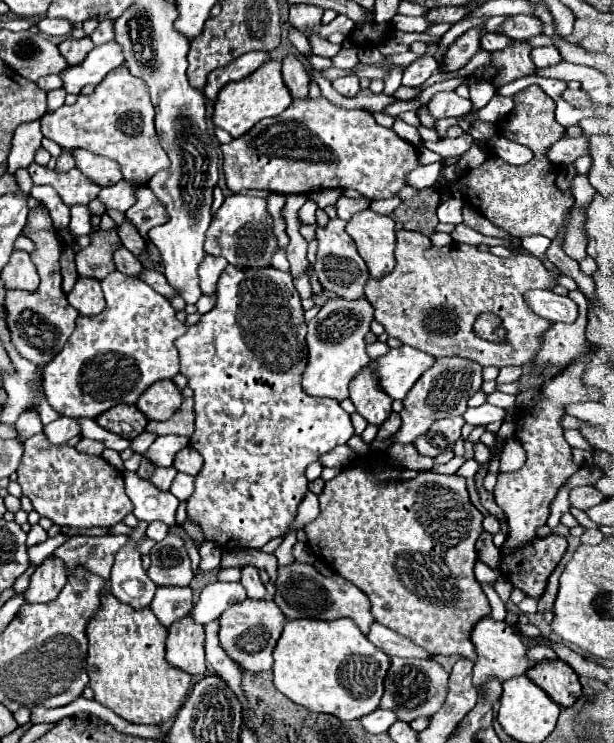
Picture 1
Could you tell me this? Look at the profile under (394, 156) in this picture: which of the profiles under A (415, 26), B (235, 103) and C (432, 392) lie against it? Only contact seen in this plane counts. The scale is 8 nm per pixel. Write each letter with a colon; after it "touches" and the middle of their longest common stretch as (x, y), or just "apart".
A: apart
B: touches (265, 118)
C: apart

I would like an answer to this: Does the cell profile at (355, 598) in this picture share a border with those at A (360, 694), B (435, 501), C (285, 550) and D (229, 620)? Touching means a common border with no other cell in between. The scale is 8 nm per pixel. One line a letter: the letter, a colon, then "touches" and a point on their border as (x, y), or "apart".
A: touches (332, 620)
B: touches (360, 590)
C: touches (286, 565)
D: touches (280, 609)

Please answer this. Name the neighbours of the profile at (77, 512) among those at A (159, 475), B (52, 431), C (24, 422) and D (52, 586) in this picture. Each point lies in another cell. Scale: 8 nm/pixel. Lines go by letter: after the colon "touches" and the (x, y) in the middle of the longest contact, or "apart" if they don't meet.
A: apart
B: touches (53, 442)
C: touches (32, 435)
D: apart

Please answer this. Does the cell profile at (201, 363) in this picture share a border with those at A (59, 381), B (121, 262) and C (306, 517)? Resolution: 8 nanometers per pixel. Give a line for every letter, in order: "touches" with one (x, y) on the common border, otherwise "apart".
A: touches (177, 350)
B: apart
C: touches (297, 510)

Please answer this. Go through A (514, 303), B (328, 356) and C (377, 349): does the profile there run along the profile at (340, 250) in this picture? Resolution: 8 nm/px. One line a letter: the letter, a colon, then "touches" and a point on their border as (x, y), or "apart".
A: touches (365, 286)
B: touches (349, 299)
C: apart

